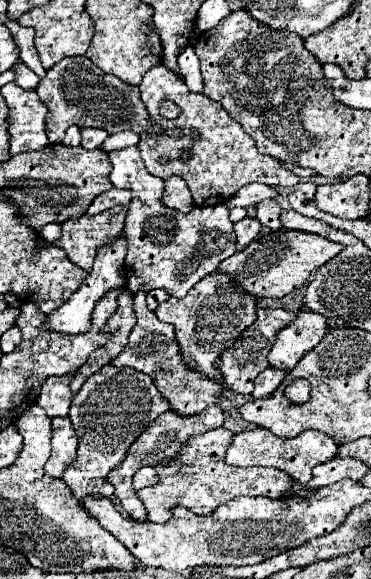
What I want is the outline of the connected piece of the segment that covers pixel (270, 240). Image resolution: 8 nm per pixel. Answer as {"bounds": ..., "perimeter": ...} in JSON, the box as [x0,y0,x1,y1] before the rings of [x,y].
{"bounds":[218,230,344,298],"perimeter":[[[278,230],[266,236],[260,236],[258,240],[248,244],[244,250],[226,258],[218,266],[218,272],[230,272],[230,276],[234,276],[234,280],[244,290],[248,290],[250,294],[258,298],[282,298],[302,288],[308,282],[308,278],[320,266],[332,260],[342,248],[344,248],[342,244],[322,238],[320,234],[310,234],[300,230]]]}

